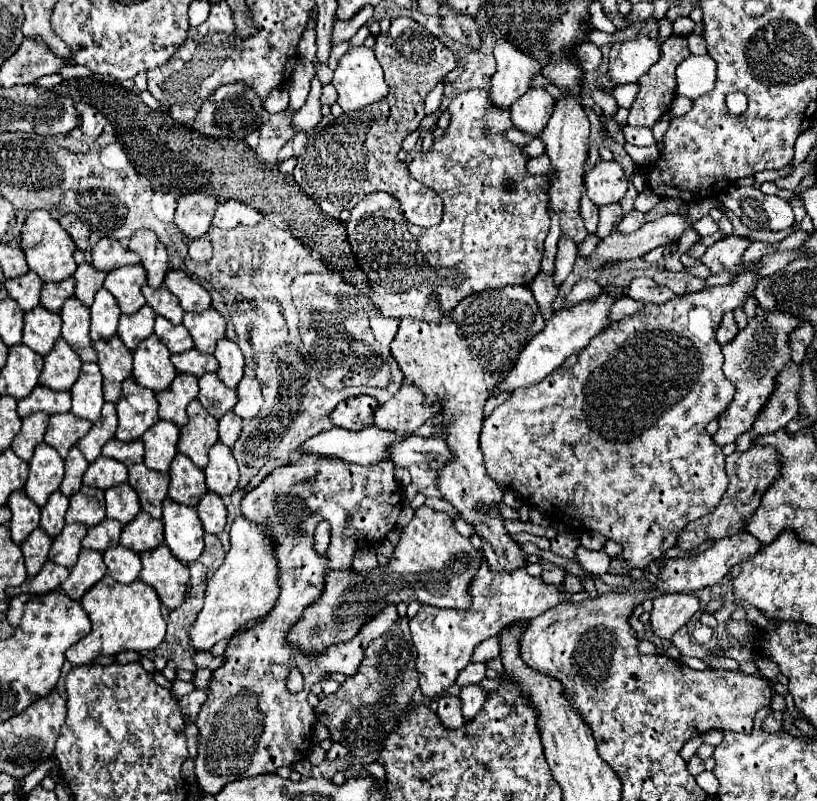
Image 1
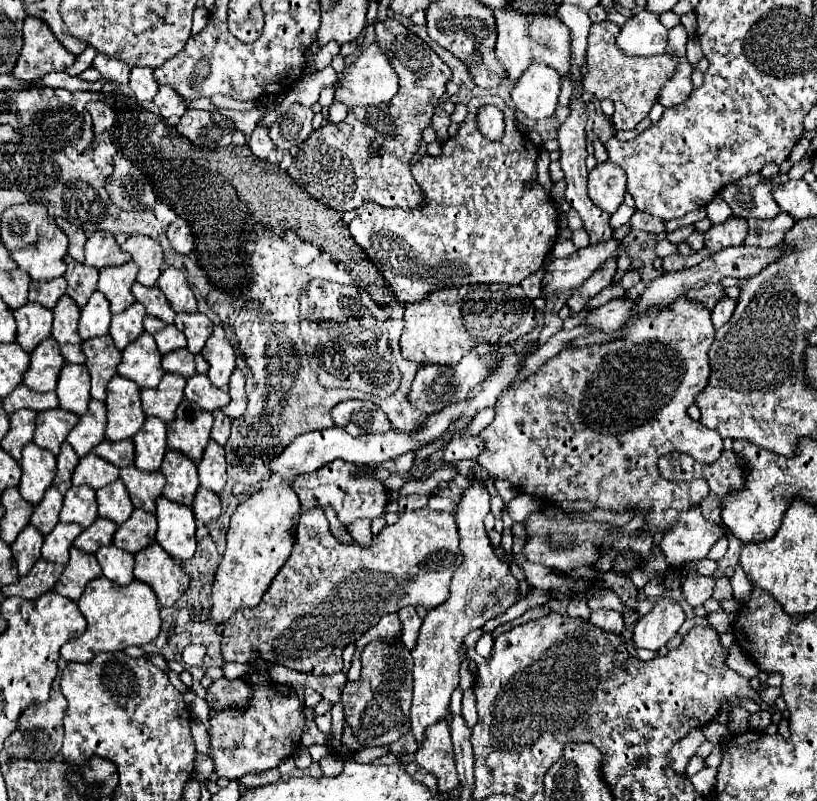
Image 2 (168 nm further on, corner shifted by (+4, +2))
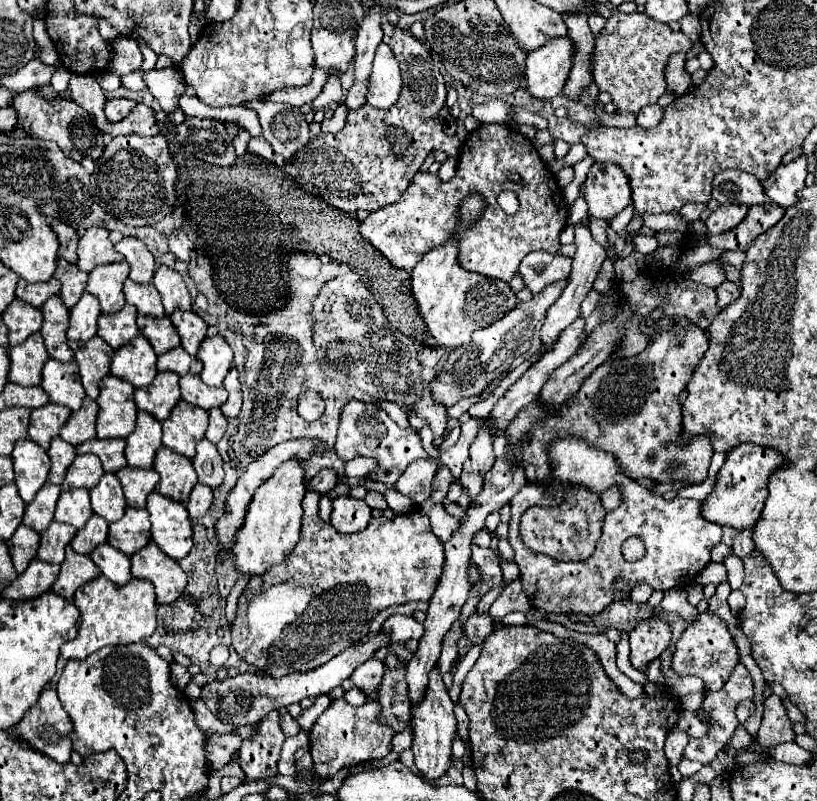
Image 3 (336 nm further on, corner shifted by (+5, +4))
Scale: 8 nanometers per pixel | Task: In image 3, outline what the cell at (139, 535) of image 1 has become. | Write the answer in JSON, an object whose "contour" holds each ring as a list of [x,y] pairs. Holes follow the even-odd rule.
{"contour":[[[126,507],[122,519],[110,523],[108,543],[126,555],[134,555],[150,541],[150,519],[146,509]]]}

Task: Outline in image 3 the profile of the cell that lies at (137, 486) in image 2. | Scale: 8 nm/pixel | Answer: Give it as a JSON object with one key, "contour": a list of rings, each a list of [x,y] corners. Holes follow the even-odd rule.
{"contour":[[[122,467],[116,473],[128,507],[146,507],[146,497],[154,491],[160,475],[156,475],[154,469],[134,469],[134,467]]]}

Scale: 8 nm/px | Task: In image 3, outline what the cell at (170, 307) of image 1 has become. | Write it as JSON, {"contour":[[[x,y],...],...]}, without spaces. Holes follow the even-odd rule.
{"contour":[[[134,281],[124,283],[124,297],[126,303],[134,305],[138,309],[138,315],[152,315],[152,317],[164,317],[164,309],[160,303],[160,293],[152,283],[140,285]]]}

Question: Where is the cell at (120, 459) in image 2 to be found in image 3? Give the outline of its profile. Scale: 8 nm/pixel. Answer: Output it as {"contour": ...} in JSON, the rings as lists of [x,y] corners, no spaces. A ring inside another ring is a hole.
{"contour":[[[90,439],[80,445],[76,445],[76,453],[94,453],[100,457],[102,467],[106,473],[116,473],[120,467],[126,467],[126,457],[124,457],[124,439]]]}

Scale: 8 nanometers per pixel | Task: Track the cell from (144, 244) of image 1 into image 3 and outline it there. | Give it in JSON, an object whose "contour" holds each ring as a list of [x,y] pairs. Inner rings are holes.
{"contour":[[[124,237],[118,245],[116,251],[124,255],[124,259],[130,263],[130,279],[134,283],[150,283],[152,275],[156,271],[156,263],[152,253],[148,251],[148,247],[134,237]]]}

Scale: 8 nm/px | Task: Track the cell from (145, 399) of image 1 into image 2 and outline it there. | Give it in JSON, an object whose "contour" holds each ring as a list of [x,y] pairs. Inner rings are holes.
{"contour":[[[115,375],[107,385],[107,431],[105,439],[121,441],[133,437],[145,423],[139,401],[139,385],[131,379]]]}

